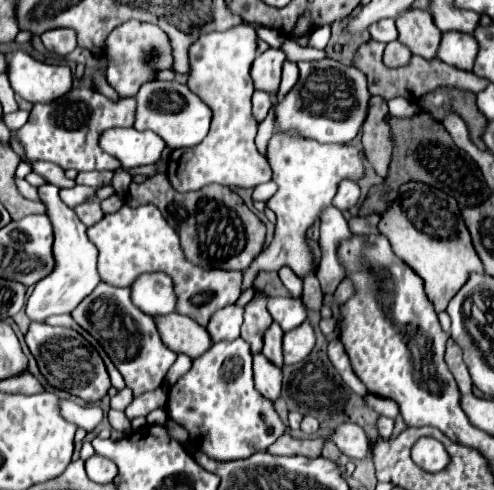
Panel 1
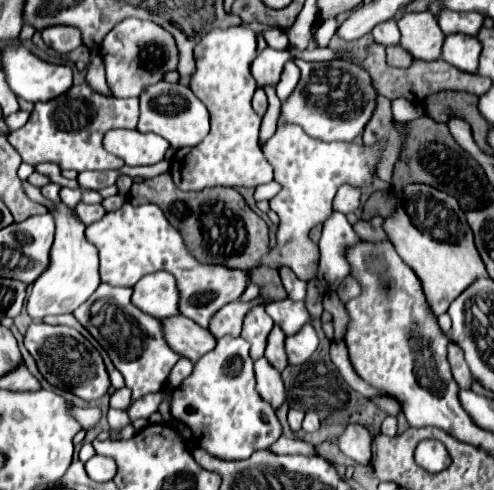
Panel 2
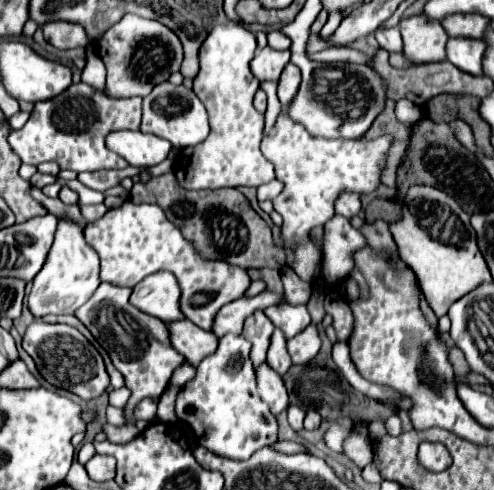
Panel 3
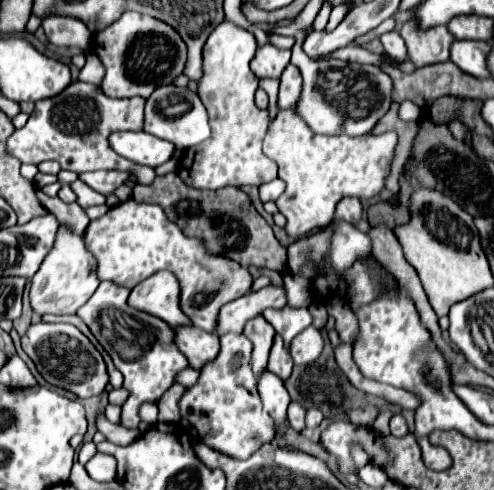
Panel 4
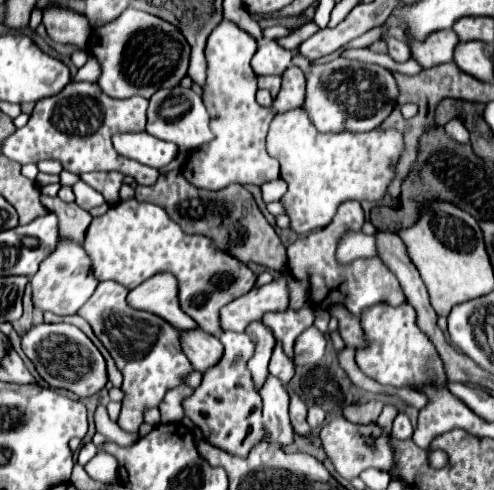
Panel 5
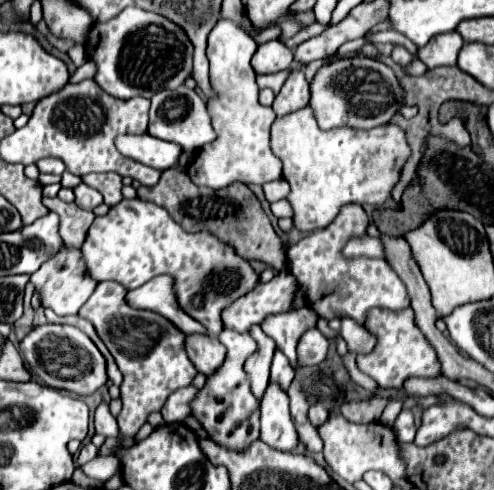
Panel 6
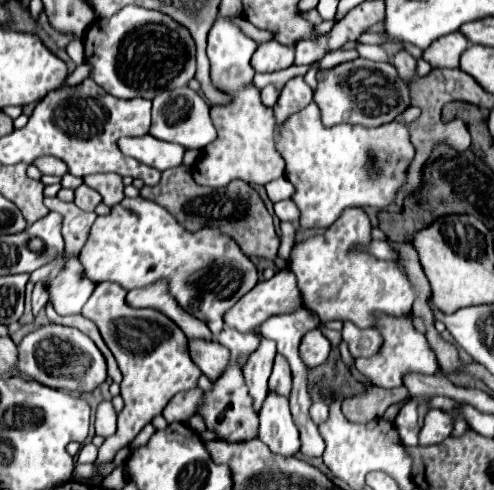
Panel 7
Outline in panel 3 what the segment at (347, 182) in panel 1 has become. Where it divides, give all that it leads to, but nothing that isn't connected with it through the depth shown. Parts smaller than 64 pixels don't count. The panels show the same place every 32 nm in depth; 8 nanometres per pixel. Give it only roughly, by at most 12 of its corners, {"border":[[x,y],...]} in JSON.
{"border":[[340,192],[334,206],[346,218],[362,208],[358,192]]}

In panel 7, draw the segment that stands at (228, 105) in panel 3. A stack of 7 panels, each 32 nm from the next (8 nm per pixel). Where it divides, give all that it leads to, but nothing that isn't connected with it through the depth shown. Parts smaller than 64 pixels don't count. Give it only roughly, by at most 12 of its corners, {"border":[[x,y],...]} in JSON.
{"border":[[218,16],[208,34],[218,138],[194,166],[200,186],[284,176],[272,108],[250,66],[258,44]]}

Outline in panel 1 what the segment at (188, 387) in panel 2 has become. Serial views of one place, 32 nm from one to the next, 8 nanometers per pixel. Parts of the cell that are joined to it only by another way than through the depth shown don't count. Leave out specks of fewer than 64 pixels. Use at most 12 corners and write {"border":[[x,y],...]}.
{"border":[[218,342],[168,390],[166,414],[212,460],[286,430],[252,384],[250,344]]}

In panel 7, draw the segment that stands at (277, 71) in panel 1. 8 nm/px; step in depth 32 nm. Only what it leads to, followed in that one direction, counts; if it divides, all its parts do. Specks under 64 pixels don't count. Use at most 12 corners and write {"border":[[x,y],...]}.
{"border":[[264,42],[252,56],[256,72],[276,72],[294,64],[294,48]]}

